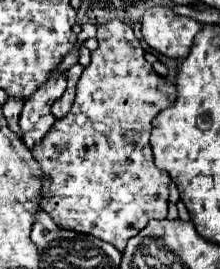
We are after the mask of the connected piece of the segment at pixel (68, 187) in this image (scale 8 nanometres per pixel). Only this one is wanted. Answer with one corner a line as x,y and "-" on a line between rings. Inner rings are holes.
117,19
101,23
97,25
97,41
99,47
91,53
91,63
77,83
77,97
71,111
53,123
49,135
33,149
33,157
47,175
41,187
41,209
47,211
59,227
89,233
123,251
125,243
137,235
149,219
167,217
169,175
159,171
153,161
149,133
153,117
173,103
175,85
159,77
145,61
143,47
129,25

